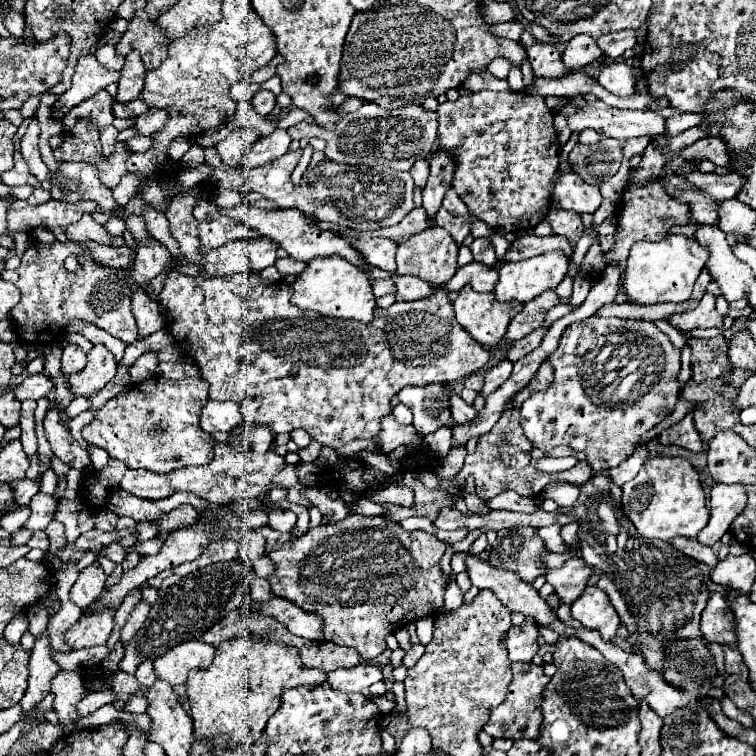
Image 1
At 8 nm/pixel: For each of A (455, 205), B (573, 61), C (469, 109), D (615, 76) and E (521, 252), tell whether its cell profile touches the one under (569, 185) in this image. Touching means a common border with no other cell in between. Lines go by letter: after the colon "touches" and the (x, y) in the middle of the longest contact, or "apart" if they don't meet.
A: apart
B: apart
C: touches (550, 197)
D: apart
E: apart

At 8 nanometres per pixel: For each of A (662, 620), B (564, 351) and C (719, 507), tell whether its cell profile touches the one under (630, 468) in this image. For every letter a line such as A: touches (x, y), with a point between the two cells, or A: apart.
A: touches (613, 481)
B: touches (625, 459)
C: apart

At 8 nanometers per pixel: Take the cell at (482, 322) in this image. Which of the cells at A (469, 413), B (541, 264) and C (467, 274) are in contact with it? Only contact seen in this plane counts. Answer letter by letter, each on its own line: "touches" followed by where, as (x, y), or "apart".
A: apart
B: touches (506, 301)
C: touches (475, 289)

